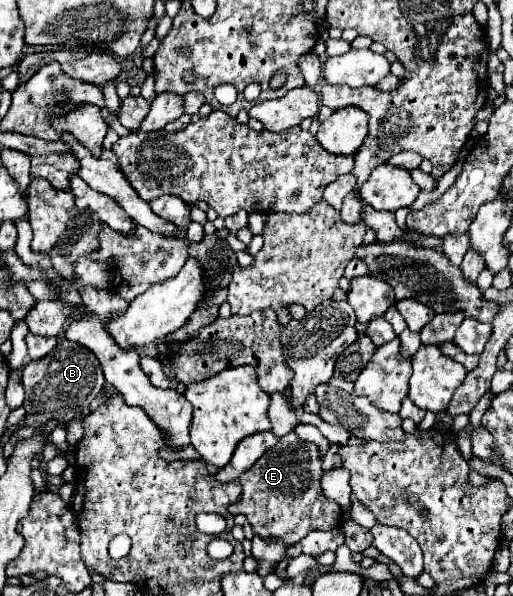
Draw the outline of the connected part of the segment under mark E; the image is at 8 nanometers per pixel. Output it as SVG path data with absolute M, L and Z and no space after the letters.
M290 432L238 478L242 484L242 496L234 506L230 506L230 512L244 514L252 524L254 534L262 538L276 536L292 546L314 528L332 530L340 526L340 508L322 496L320 476L322 462L318 460L318 446L302 442L294 432Z

